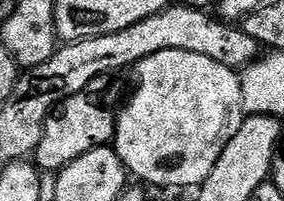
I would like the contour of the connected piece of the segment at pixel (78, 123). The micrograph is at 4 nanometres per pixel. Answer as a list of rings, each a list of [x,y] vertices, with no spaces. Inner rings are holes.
[[[97,76],[90,84],[89,90],[68,97],[60,110],[46,119],[46,128],[42,131],[38,149],[32,153],[37,167],[43,173],[57,174],[64,166],[68,166],[68,162],[76,162],[76,158],[88,154],[88,150],[107,147],[113,141],[115,113],[106,112],[101,98],[94,93],[104,91],[106,83],[108,83],[107,77]]]

